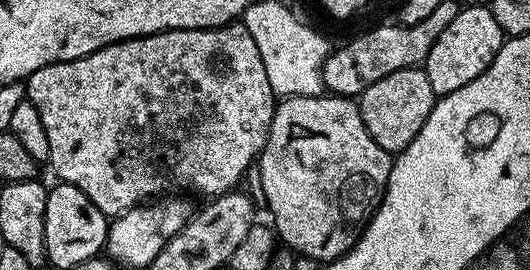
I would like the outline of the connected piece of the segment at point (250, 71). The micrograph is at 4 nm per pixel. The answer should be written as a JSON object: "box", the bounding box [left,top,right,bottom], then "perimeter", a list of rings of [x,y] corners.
{"box":[25,23,277,219],"perimeter":[[[232,23],[232,24],[230,24],[230,25],[219,25],[219,26],[217,26],[217,27],[216,27],[216,29],[166,29],[166,31],[165,31],[165,32],[163,32],[163,33],[151,33],[151,34],[150,34],[150,35],[148,35],[148,37],[131,37],[131,38],[130,38],[130,39],[128,39],[128,40],[127,40],[127,41],[118,41],[118,42],[117,42],[117,43],[113,43],[113,44],[112,44],[112,45],[106,45],[106,46],[105,46],[105,47],[101,47],[101,48],[100,48],[100,49],[98,49],[98,50],[97,50],[97,51],[93,51],[93,52],[92,52],[92,53],[90,53],[90,54],[89,54],[89,55],[85,55],[85,56],[84,56],[84,57],[78,57],[78,58],[77,58],[77,59],[73,59],[73,60],[72,60],[72,61],[58,61],[58,62],[57,62],[57,63],[53,63],[53,64],[52,64],[52,65],[46,65],[46,66],[45,66],[45,67],[41,67],[41,68],[40,68],[40,69],[38,69],[38,70],[37,70],[37,71],[33,71],[33,72],[32,72],[32,73],[31,73],[31,76],[30,76],[30,77],[28,77],[28,78],[26,78],[26,81],[25,81],[25,97],[26,97],[26,100],[29,100],[29,101],[31,101],[31,102],[32,102],[32,103],[33,103],[33,107],[37,107],[37,115],[41,115],[41,124],[43,124],[43,126],[45,126],[45,135],[46,135],[46,137],[47,137],[47,138],[48,138],[48,139],[49,139],[49,155],[48,155],[48,156],[47,156],[47,161],[48,161],[48,162],[49,162],[49,166],[50,166],[50,165],[51,165],[51,169],[52,169],[52,171],[53,171],[53,172],[55,172],[55,173],[56,173],[56,175],[57,175],[57,176],[59,176],[59,178],[58,178],[58,180],[59,180],[59,181],[60,181],[60,182],[62,182],[62,184],[65,184],[65,185],[76,185],[76,187],[78,187],[78,189],[79,189],[79,190],[81,190],[81,191],[82,191],[82,193],[84,193],[84,194],[85,194],[85,195],[86,195],[86,196],[87,196],[87,198],[88,198],[88,199],[90,199],[90,200],[91,200],[91,202],[92,202],[92,203],[93,203],[93,204],[95,204],[95,206],[96,206],[96,207],[97,207],[97,208],[99,208],[99,209],[100,209],[100,210],[101,210],[101,212],[102,212],[102,213],[103,213],[103,214],[105,214],[105,215],[106,215],[106,217],[107,217],[107,218],[109,218],[109,219],[114,219],[114,218],[116,218],[116,217],[121,217],[121,216],[123,216],[123,214],[125,214],[125,213],[128,213],[128,211],[129,211],[129,210],[130,210],[130,209],[137,209],[137,208],[140,208],[140,205],[141,205],[141,203],[147,203],[147,202],[150,202],[150,201],[151,201],[151,200],[152,200],[152,199],[155,199],[155,198],[151,198],[151,199],[150,199],[150,197],[155,197],[155,196],[157,196],[157,195],[158,195],[158,193],[159,193],[159,192],[163,192],[163,193],[171,193],[171,192],[173,192],[173,191],[174,191],[174,189],[192,189],[192,191],[193,191],[193,192],[195,192],[195,193],[204,193],[204,195],[205,195],[205,196],[204,196],[204,198],[207,198],[207,199],[210,199],[210,198],[212,198],[212,197],[214,197],[214,196],[216,196],[216,195],[218,195],[218,194],[220,194],[220,193],[225,193],[225,192],[228,192],[228,191],[231,191],[231,190],[234,190],[234,189],[235,189],[235,188],[236,188],[236,186],[238,186],[238,185],[235,185],[235,184],[237,184],[237,183],[238,183],[238,181],[239,181],[239,180],[241,180],[241,179],[242,179],[242,177],[243,177],[243,176],[245,176],[245,175],[246,175],[246,173],[247,173],[247,168],[249,168],[249,167],[250,167],[250,165],[251,165],[251,168],[252,168],[252,166],[254,166],[254,165],[255,165],[255,164],[256,164],[256,161],[257,161],[257,158],[258,158],[258,156],[259,156],[259,154],[260,154],[260,153],[262,153],[262,152],[263,152],[263,148],[264,148],[264,147],[265,147],[265,143],[266,143],[266,142],[267,142],[267,132],[268,132],[268,131],[269,131],[269,127],[270,127],[270,126],[271,126],[271,120],[272,120],[272,119],[273,119],[273,115],[274,115],[274,114],[275,114],[275,107],[276,107],[276,104],[277,104],[277,98],[276,98],[276,96],[275,96],[275,92],[274,92],[274,91],[273,91],[273,87],[269,87],[269,75],[265,75],[265,63],[261,63],[261,51],[257,51],[257,43],[253,43],[253,35],[249,35],[249,31],[248,31],[248,30],[247,30],[247,28],[245,28],[245,26],[244,26],[244,25],[243,25],[243,24],[241,24],[241,23]]]}

